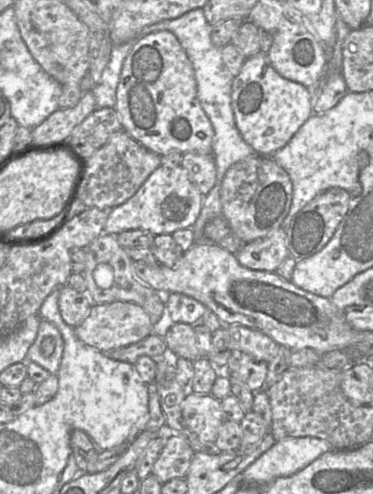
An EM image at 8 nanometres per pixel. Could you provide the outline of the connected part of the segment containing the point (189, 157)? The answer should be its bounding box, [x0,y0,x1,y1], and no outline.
[180,153,217,195]

